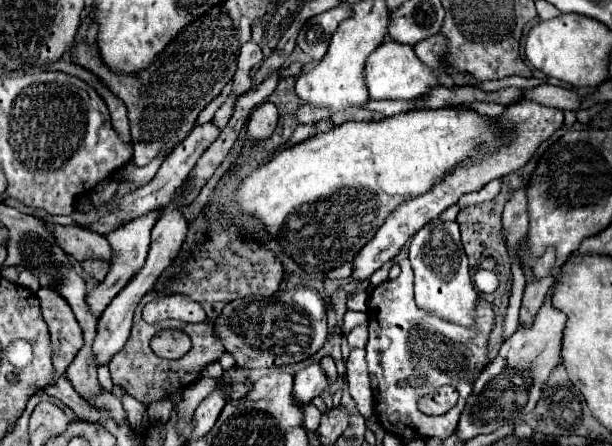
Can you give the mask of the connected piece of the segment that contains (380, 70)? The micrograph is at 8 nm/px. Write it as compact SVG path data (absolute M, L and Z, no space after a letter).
M393 40L383 42L379 48L375 48L365 64L365 86L371 100L413 100L437 84L439 82L429 72L429 68L417 60L413 48L395 44Z

